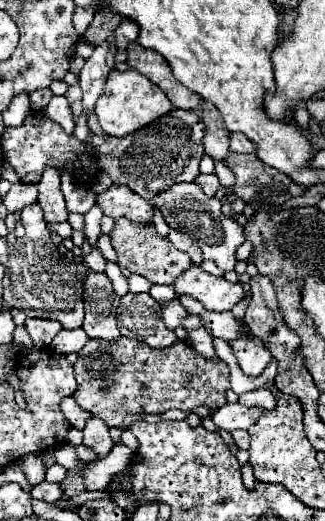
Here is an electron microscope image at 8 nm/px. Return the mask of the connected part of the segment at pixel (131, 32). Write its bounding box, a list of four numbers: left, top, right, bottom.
[115,18,138,62]

